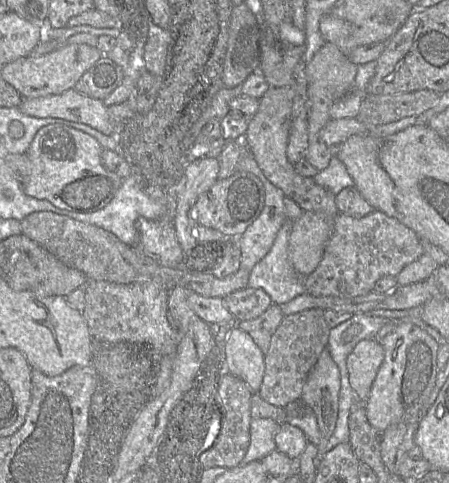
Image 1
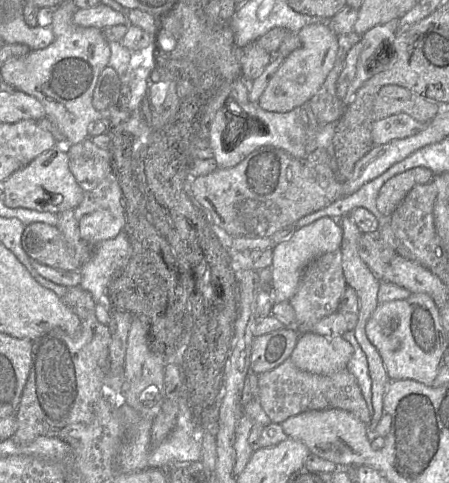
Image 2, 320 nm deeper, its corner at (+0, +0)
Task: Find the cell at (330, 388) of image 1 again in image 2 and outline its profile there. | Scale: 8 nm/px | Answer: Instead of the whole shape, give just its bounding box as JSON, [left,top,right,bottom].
[290,334,353,375]

